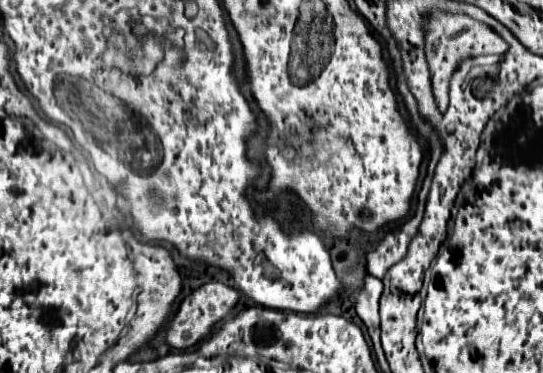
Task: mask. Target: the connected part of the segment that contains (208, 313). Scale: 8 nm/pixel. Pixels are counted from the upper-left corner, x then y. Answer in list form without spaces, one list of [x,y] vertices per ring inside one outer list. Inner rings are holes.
[[[209,282],[209,284],[203,284],[201,288],[197,288],[193,294],[189,294],[181,306],[179,306],[179,312],[175,314],[175,318],[169,322],[167,326],[167,342],[173,346],[173,348],[179,348],[179,350],[187,350],[187,348],[193,348],[197,344],[201,344],[209,334],[211,334],[211,328],[223,320],[239,302],[241,298],[241,292],[223,284],[223,282]]]

